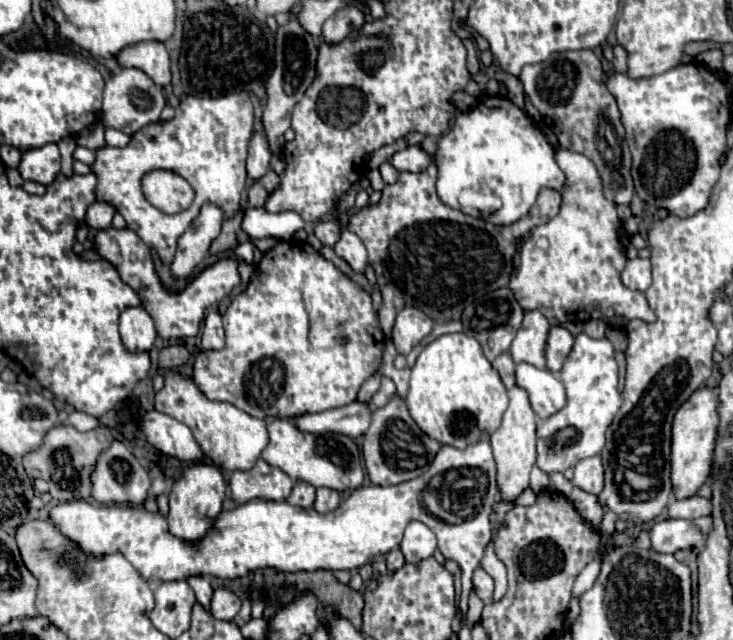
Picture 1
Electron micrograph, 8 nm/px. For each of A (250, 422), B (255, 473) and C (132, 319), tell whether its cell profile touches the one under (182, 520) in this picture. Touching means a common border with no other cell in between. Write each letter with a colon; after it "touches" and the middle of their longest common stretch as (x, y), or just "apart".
A: touches (216, 465)
B: touches (227, 487)
C: apart

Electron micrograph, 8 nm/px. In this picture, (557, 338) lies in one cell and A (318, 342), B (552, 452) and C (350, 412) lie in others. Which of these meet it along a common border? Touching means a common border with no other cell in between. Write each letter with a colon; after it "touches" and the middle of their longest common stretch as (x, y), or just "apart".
A: apart
B: touches (568, 355)
C: apart

